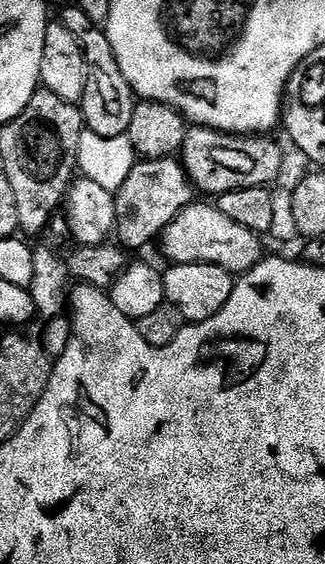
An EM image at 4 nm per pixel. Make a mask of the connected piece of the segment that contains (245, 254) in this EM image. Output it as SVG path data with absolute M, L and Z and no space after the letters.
M204 200L193 201L191 206L186 207L183 212L173 220L162 235L164 242L164 254L169 263L194 264L195 262L209 262L215 266L226 268L234 276L245 274L253 270L260 263L262 251L260 251L261 239L250 228L242 228L242 224L234 224L222 216L222 212L215 206L208 206Z

